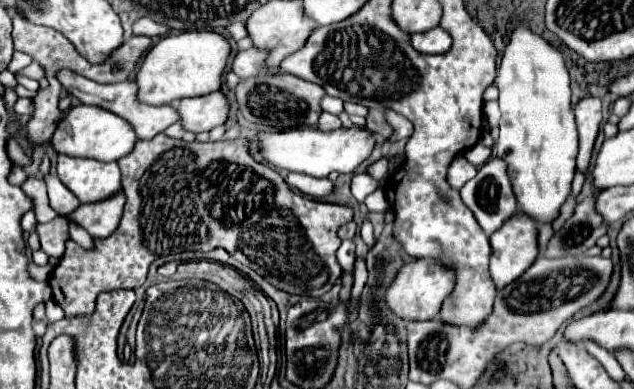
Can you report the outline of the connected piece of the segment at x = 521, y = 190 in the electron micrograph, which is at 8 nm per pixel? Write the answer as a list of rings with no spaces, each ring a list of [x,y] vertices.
[[[521,22],[513,30],[509,44],[505,46],[501,64],[497,68],[495,84],[499,88],[499,106],[501,106],[501,122],[499,122],[501,132],[495,144],[495,152],[509,164],[509,178],[519,208],[531,214],[531,218],[535,218],[537,222],[553,222],[559,216],[561,204],[567,200],[571,192],[577,158],[577,128],[571,108],[569,72],[565,68],[563,54],[545,38],[533,34],[525,22]]]

